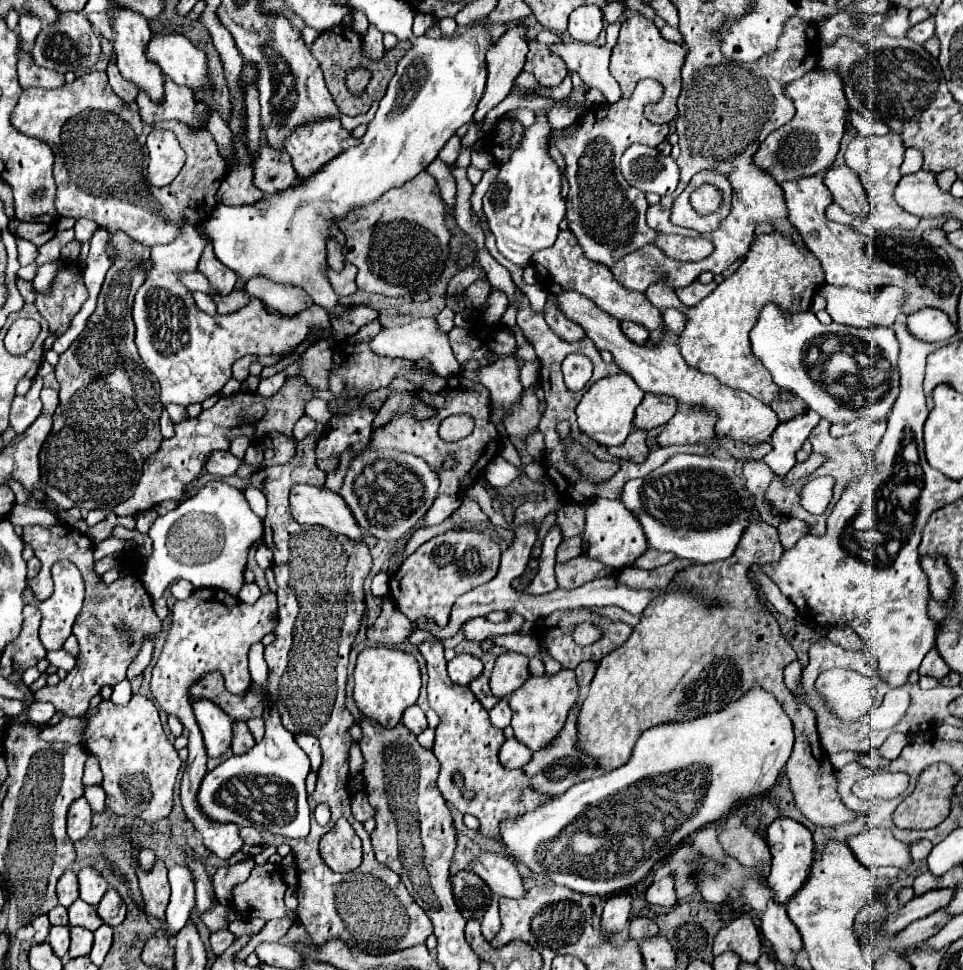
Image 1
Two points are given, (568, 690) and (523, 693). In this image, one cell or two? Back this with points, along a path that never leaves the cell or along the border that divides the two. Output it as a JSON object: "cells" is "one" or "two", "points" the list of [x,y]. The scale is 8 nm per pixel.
{"cells":"one","points":[[546,691]]}

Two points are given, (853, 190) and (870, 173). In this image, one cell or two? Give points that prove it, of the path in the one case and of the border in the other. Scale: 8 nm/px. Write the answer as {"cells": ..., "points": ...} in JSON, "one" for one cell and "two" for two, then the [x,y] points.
{"cells":"two","points":[[845,164],[860,177],[871,206],[871,210],[865,217],[862,219],[856,218]]}

